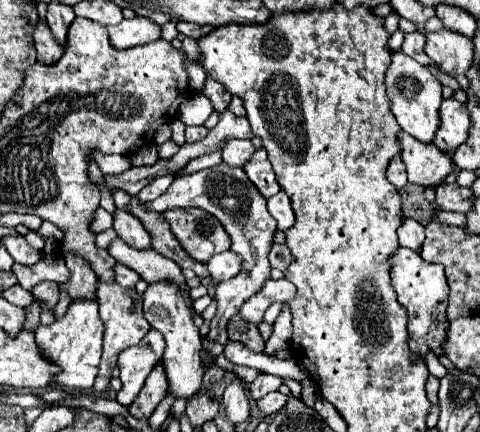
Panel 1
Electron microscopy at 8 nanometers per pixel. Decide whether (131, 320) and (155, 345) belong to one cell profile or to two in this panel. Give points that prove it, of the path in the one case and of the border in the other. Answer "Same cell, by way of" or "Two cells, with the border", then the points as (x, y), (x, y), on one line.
Two cells, with the border (117, 365), (119, 354), (123, 350), (138, 344), (143, 339), (143, 336), (147, 335), (150, 328)

